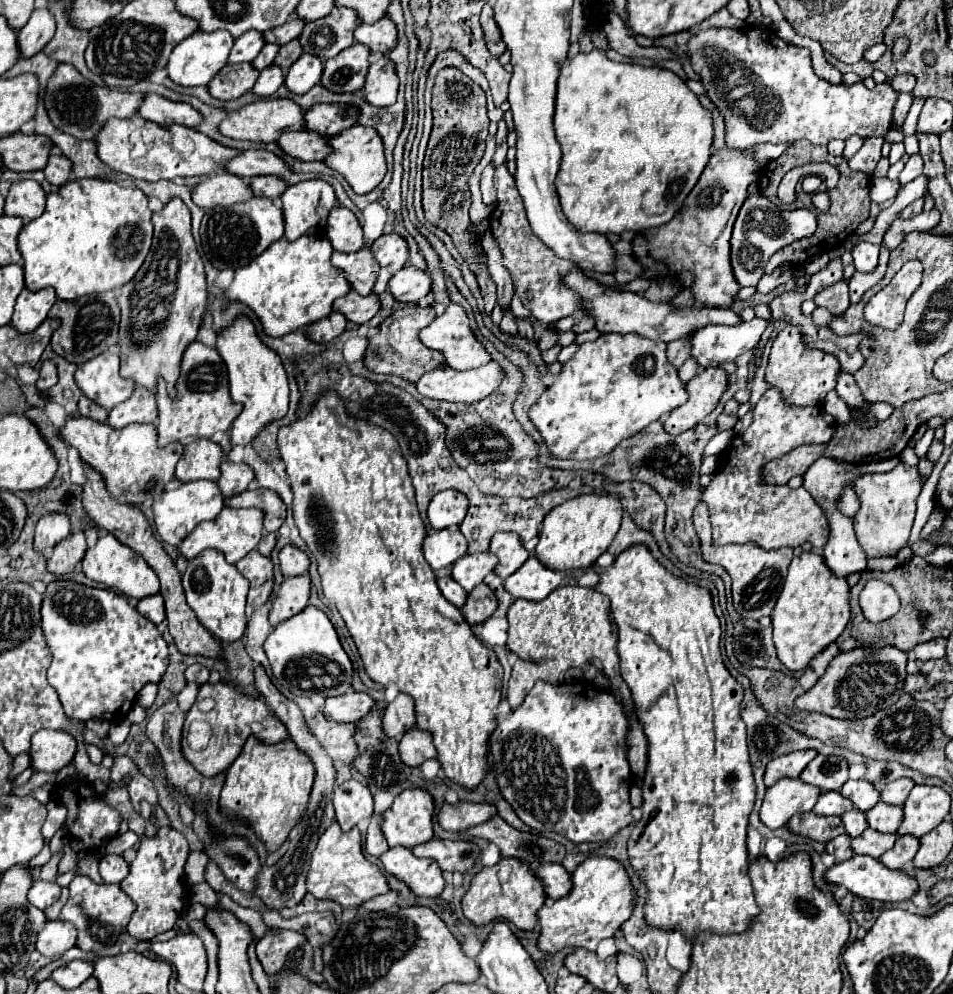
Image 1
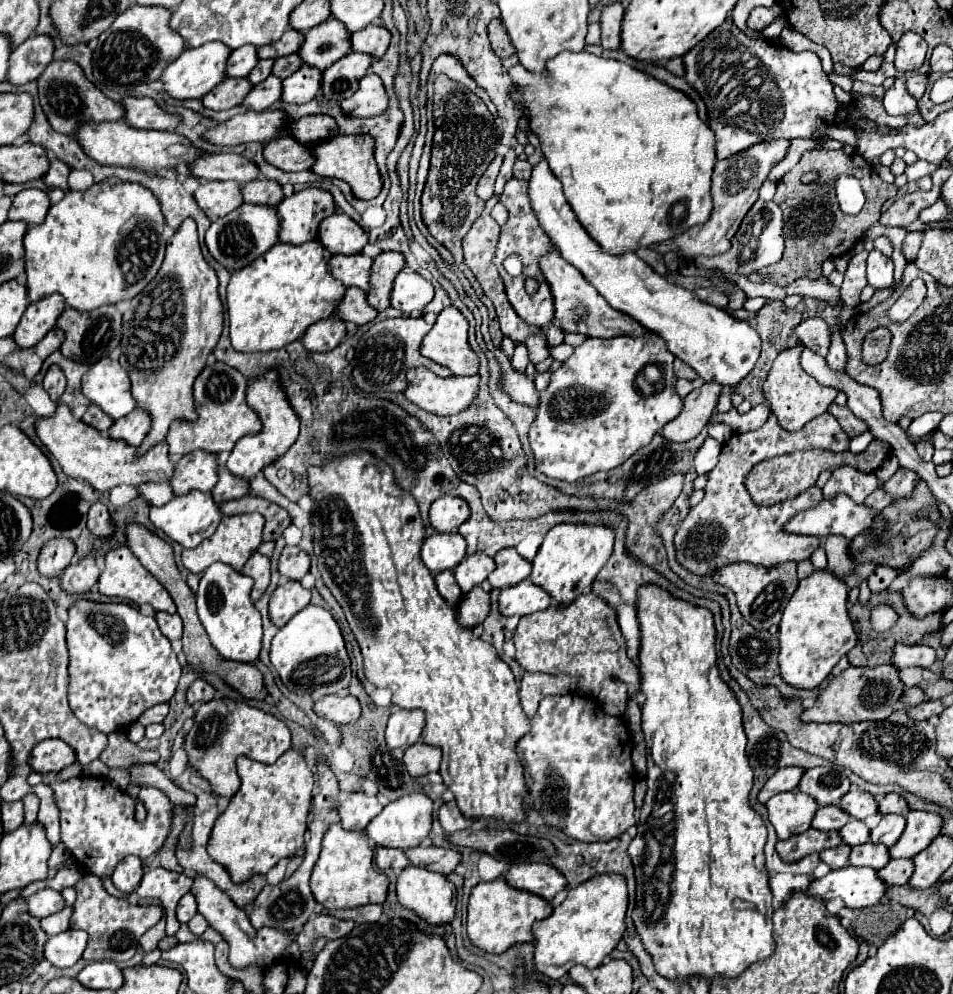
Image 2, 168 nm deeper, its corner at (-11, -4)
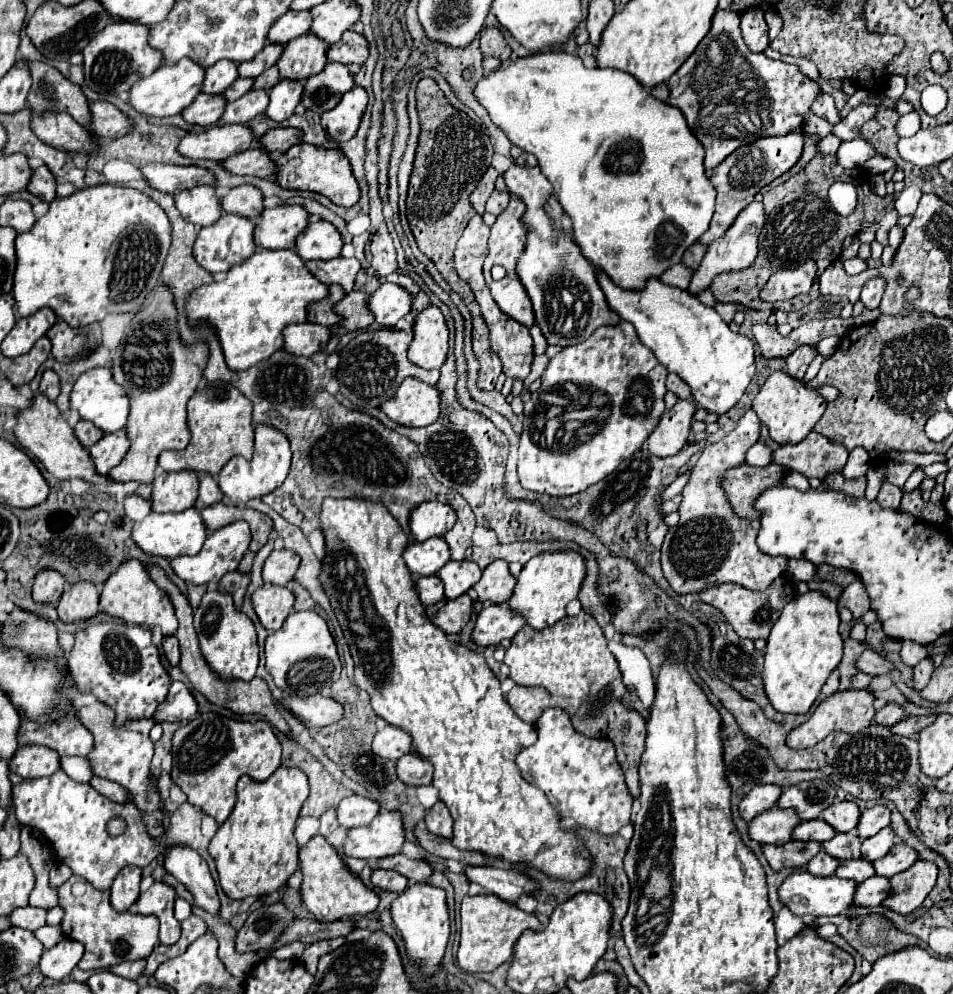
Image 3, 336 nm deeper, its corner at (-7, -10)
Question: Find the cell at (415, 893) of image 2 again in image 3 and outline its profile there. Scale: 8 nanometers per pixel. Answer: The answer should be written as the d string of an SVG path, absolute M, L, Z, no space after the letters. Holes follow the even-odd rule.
M429 883L409 885L393 901L391 915L393 915L393 921L395 921L401 937L405 939L405 947L407 947L409 957L415 963L421 963L425 967L427 975L435 973L437 965L443 961L445 945L449 939L449 909L447 909L445 891L439 887L433 887Z

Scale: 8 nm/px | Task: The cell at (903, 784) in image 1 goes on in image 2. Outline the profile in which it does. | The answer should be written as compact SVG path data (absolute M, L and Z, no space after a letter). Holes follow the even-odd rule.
M889 793L879 801L879 813L901 813L903 809L907 809L907 803L897 793Z

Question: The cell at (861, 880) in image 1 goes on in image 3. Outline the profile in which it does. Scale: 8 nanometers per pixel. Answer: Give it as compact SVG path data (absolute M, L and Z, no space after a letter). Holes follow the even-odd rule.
M795 871L779 887L779 899L795 915L813 915L813 917L841 915L851 909L855 891L857 891L857 883L851 883L851 879L841 879L835 875L833 877L815 877L809 871Z

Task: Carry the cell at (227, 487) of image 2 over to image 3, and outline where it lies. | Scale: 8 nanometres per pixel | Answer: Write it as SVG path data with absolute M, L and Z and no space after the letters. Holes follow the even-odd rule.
M203 473L201 479L199 479L199 499L195 503L195 507L201 511L209 505L215 505L215 503L221 503L223 501L223 493L219 491L219 485L217 481L209 475L209 473Z

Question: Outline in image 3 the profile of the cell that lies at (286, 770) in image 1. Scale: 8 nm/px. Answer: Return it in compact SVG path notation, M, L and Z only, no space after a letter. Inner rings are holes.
M279 767L265 781L255 781L245 775L237 781L237 803L209 843L209 853L217 865L219 883L227 897L245 899L249 895L269 895L287 883L299 863L293 829L307 795L307 775L297 767Z

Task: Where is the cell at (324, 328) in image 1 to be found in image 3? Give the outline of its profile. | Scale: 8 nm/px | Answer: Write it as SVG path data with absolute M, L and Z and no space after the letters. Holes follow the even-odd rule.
M301 323L301 325L289 325L283 331L285 345L283 349L293 355L311 357L319 351L323 351L331 339L329 327L317 325L317 323Z

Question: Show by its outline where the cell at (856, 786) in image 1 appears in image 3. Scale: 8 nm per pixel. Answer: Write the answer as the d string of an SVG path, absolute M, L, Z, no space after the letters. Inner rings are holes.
M835 801L831 807L827 807L821 813L821 819L825 819L835 831L851 831L857 827L861 817L861 811L857 807L857 803L853 801Z

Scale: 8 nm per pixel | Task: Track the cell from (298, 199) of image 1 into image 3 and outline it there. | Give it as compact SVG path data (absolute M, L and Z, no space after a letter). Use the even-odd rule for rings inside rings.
M279 205L275 209L265 209L261 215L261 223L255 227L255 239L259 247L265 249L293 249L295 239L309 225L309 213L301 205Z

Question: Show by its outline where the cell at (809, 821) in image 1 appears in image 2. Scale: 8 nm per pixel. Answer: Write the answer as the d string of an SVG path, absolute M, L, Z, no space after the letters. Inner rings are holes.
M807 829L801 835L793 835L787 841L777 841L777 853L785 863L795 863L811 853L821 853L823 849L837 847L841 837L837 831L817 831Z

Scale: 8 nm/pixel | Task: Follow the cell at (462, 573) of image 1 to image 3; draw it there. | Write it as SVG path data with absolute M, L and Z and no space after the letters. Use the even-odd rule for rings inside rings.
M449 561L437 575L445 583L445 597L457 599L481 579L481 569L475 561Z

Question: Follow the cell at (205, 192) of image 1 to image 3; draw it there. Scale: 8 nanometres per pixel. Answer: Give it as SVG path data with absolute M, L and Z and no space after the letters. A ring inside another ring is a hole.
M211 185L193 187L193 189L177 193L175 205L177 205L179 213L183 215L183 219L187 219L199 227L217 223L223 213L221 199L219 199L215 187L211 187Z

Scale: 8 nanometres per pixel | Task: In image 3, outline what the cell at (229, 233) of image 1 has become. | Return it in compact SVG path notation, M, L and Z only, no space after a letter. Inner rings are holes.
M223 213L217 223L203 227L199 231L193 255L195 255L195 259L199 261L201 267L205 267L209 273L213 273L215 277L221 279L229 271L229 267L235 267L235 265L247 261L253 255L253 251L257 249L253 233L255 233L255 225L253 225L251 219L245 219L241 215Z

